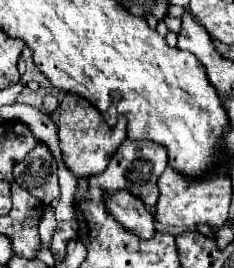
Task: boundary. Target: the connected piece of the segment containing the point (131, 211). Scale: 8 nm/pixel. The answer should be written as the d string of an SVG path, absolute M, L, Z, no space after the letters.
M127 190L109 194L109 198L105 200L107 200L109 214L117 222L121 222L125 230L129 230L131 234L137 234L139 238L153 238L155 220L141 200L133 198L133 194L129 194Z

